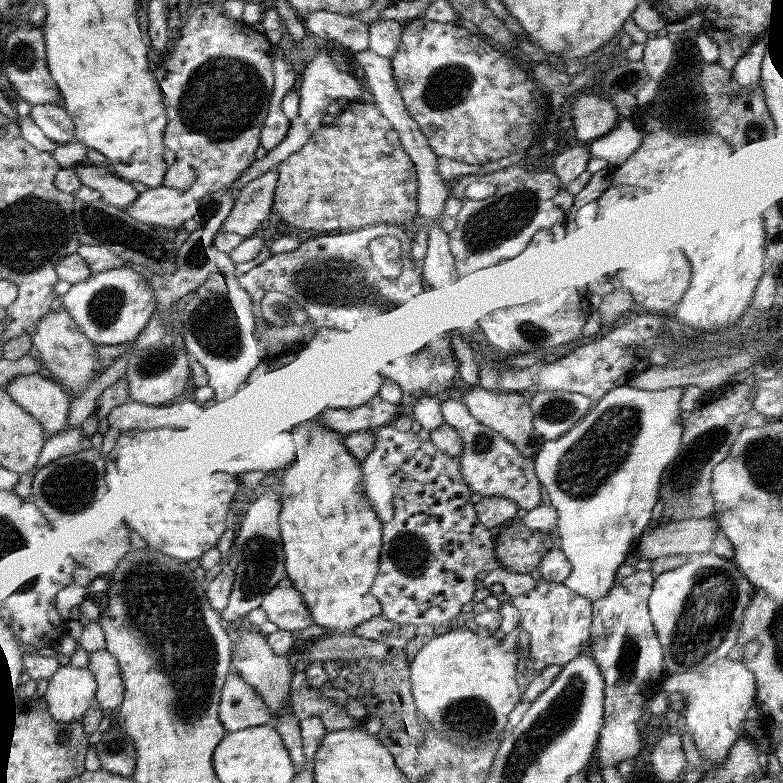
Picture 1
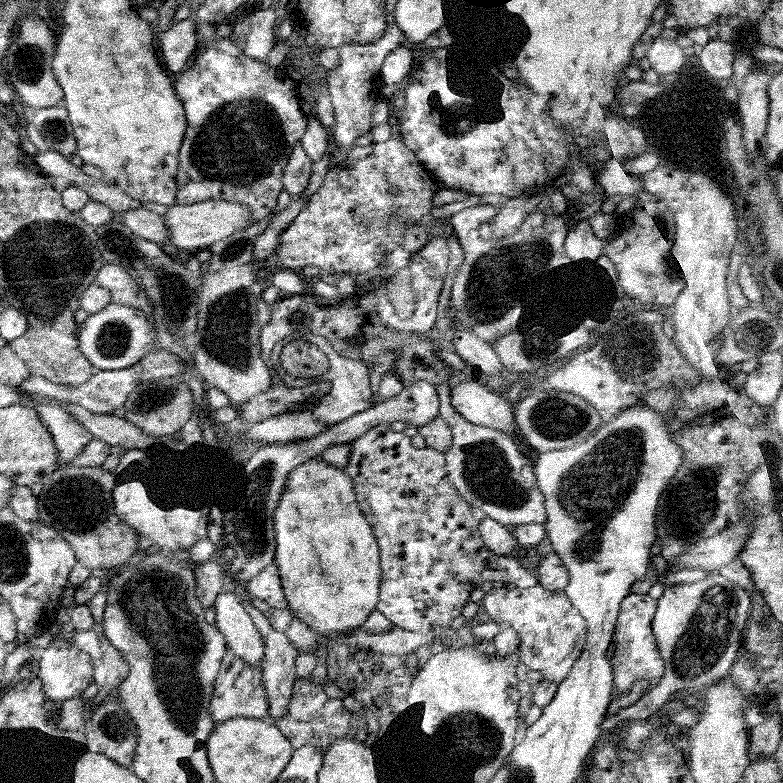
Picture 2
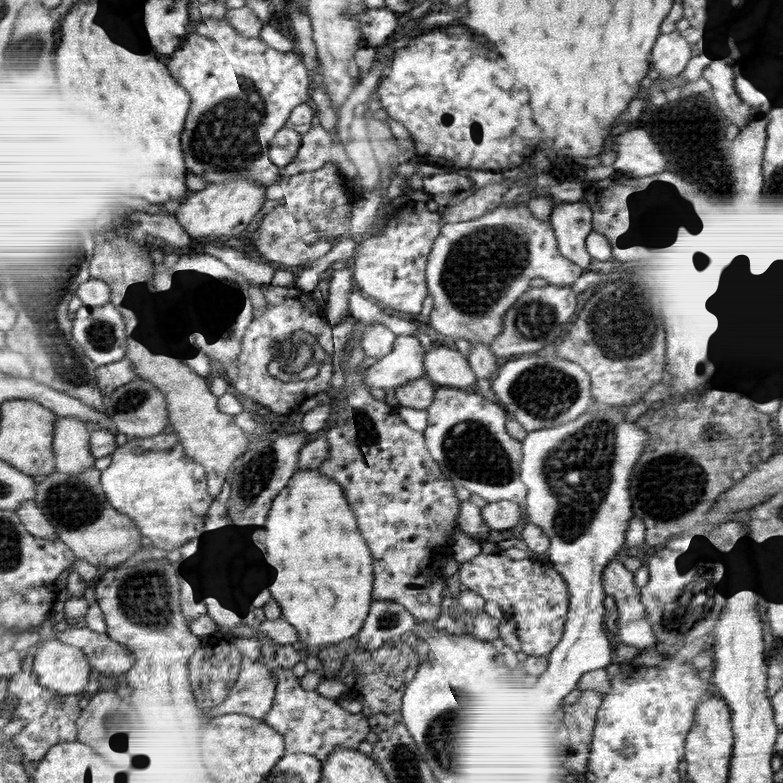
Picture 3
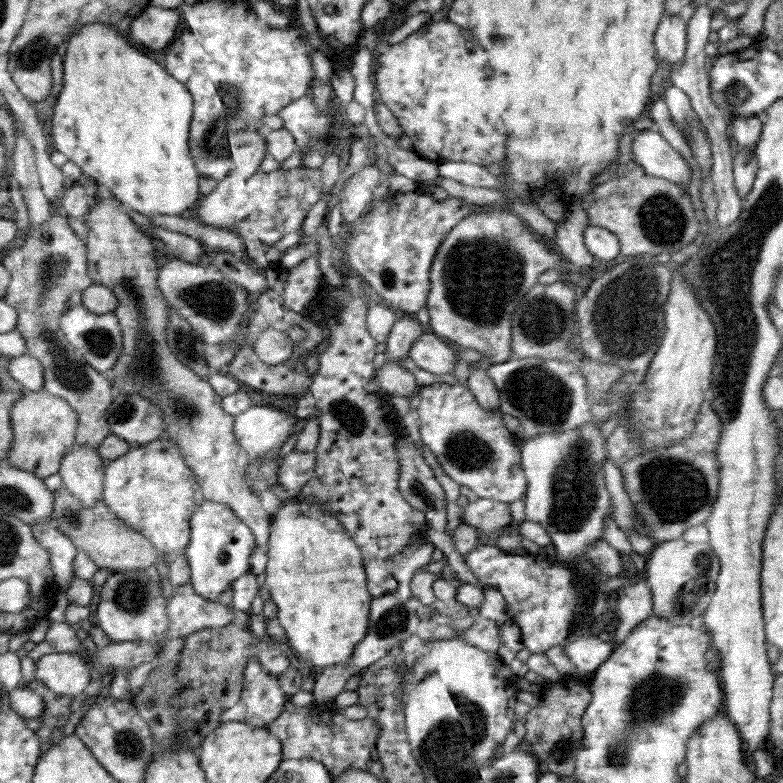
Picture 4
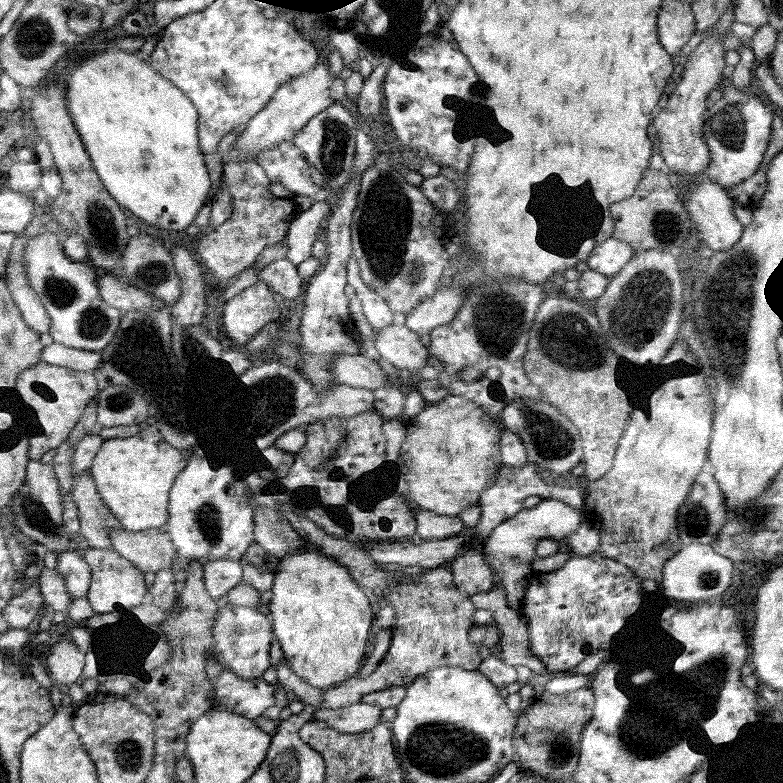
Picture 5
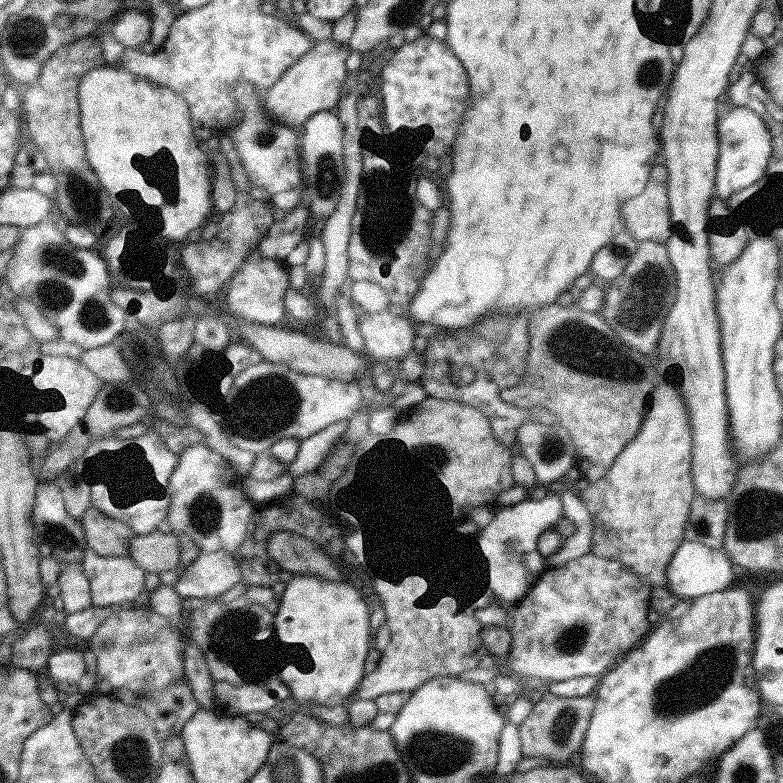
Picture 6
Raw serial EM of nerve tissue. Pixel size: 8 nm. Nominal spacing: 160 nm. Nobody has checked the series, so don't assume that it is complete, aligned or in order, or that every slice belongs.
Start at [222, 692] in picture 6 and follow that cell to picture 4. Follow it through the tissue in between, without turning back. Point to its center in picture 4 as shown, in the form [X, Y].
[263, 702]

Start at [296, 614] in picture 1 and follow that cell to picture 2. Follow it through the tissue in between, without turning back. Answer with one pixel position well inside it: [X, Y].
[267, 586]

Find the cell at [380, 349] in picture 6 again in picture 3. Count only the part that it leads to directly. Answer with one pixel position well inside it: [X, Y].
[446, 367]

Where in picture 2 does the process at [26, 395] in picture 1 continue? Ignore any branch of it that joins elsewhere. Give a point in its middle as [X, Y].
[72, 439]

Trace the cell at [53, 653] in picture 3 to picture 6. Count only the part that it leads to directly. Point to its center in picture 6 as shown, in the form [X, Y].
[66, 666]

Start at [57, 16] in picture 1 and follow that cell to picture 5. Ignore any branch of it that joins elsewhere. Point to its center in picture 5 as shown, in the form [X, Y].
[142, 131]

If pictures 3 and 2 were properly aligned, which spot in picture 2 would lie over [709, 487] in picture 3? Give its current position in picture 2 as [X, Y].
[722, 515]

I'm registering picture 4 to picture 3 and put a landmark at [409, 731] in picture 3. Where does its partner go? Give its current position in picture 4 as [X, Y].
[411, 735]

